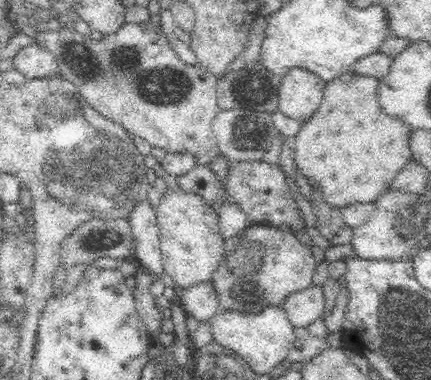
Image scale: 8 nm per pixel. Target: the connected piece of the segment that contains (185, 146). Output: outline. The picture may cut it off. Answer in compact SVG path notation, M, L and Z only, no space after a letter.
M63 21L60 29L52 31L40 26L31 39L54 53L61 76L71 81L94 109L124 127L133 137L142 137L152 148L164 149L166 153L197 153L201 164L207 166L220 153L216 133L211 126L212 119L221 110L217 104L216 77L199 63L196 66L182 63L162 27L144 22L126 23L116 33L105 34L101 40L94 40L78 33L71 24Z

